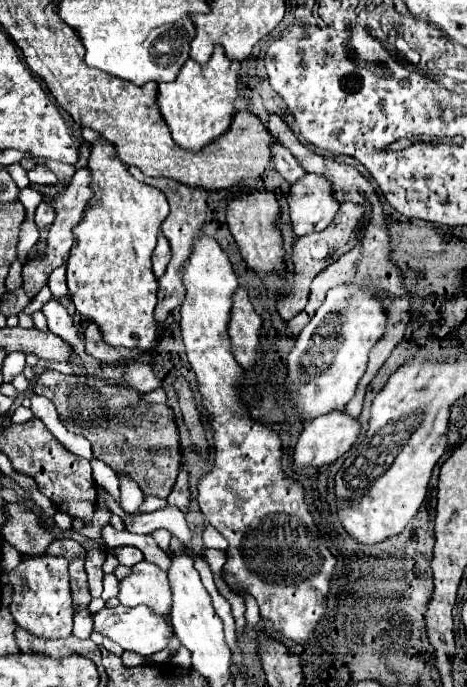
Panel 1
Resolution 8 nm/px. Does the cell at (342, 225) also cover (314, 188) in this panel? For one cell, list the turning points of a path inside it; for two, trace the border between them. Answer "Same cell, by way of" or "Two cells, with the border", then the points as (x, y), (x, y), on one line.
Two cells, with the border (296, 239), (311, 235), (313, 232), (323, 231), (327, 226), (330, 226), (331, 222), (335, 219), (336, 213), (339, 211), (340, 203)

